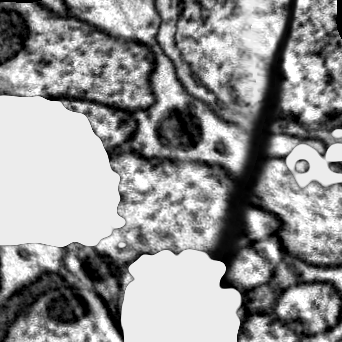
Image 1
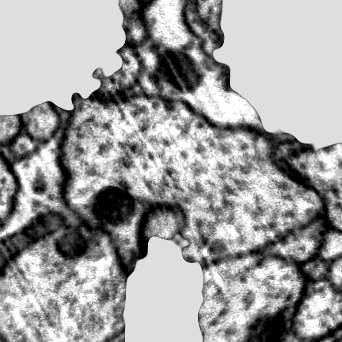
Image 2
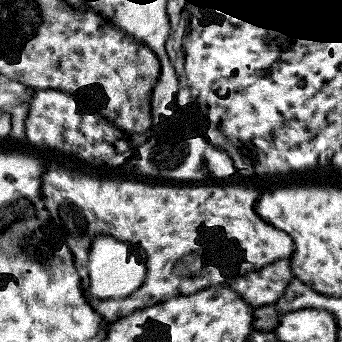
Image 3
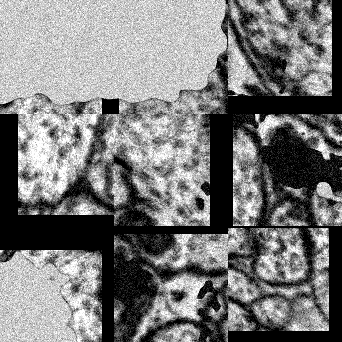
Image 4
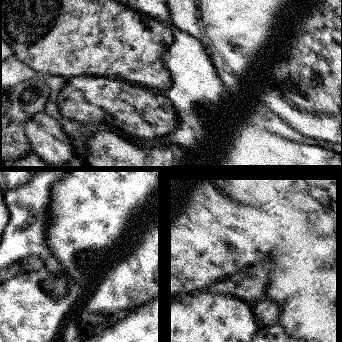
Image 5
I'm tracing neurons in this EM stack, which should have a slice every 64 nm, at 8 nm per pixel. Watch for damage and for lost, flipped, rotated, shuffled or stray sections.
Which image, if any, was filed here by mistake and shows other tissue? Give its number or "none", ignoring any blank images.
none

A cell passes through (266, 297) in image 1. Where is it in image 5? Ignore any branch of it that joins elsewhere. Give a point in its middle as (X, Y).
(266, 313)

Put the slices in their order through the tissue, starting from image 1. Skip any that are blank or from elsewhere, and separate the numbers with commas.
1, 3, 4, 2, 5

